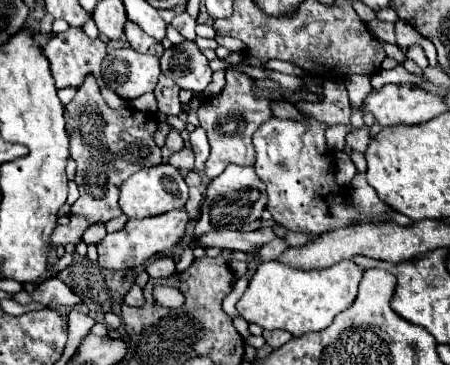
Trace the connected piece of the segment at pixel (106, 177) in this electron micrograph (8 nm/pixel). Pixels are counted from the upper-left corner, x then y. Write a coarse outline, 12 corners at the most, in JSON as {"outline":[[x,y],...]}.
{"outline":[[93,76],[65,106],[75,184],[51,246],[121,216],[119,186],[161,162],[155,116],[111,110]]}

